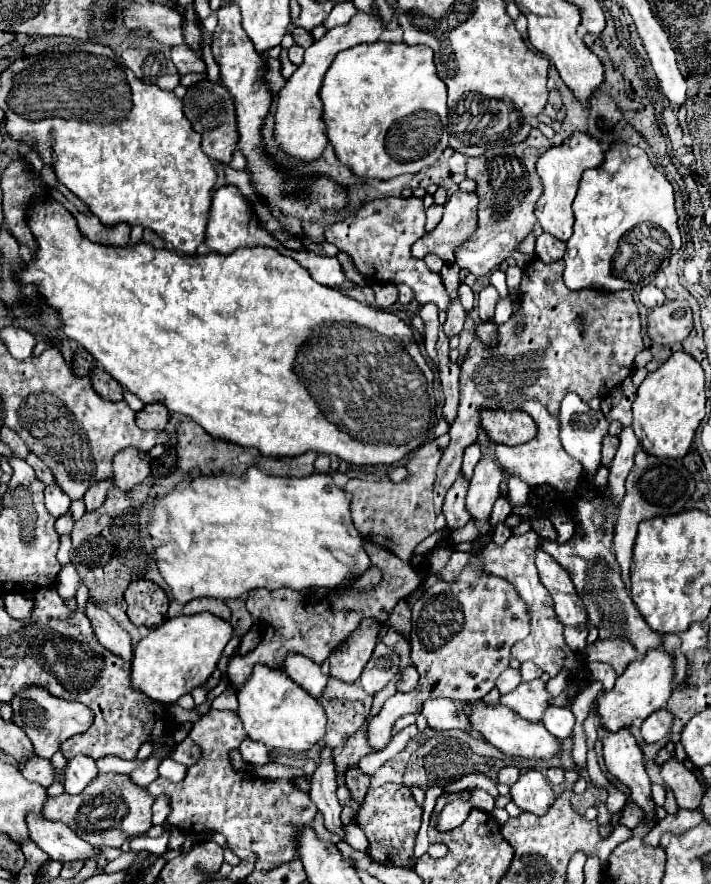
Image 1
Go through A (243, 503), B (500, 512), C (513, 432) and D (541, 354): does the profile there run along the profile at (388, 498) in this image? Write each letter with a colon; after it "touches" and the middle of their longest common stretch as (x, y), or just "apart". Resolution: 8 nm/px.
A: touches (350, 515)
B: apart
C: apart
D: touches (436, 474)

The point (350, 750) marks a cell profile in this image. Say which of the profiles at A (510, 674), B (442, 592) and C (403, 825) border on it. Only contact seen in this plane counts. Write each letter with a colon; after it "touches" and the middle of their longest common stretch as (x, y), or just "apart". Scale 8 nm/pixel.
A: apart
B: touches (365, 736)
C: apart

